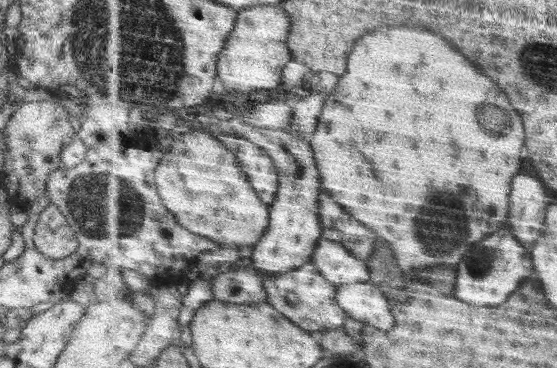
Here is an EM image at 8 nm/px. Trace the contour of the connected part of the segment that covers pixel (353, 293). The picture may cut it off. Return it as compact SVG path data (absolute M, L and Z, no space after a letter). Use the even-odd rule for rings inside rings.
M376 281L358 282L339 286L338 302L350 316L380 329L396 327L392 303L380 287L372 287Z

